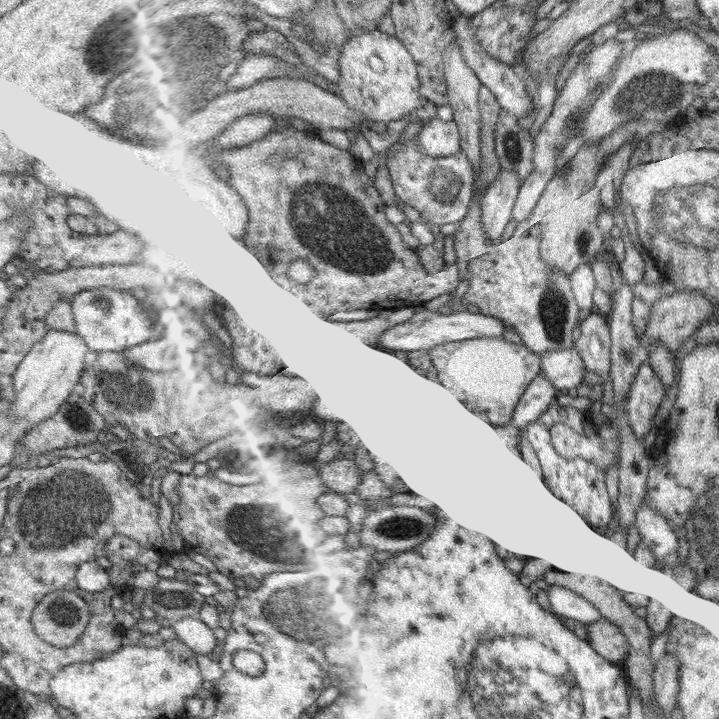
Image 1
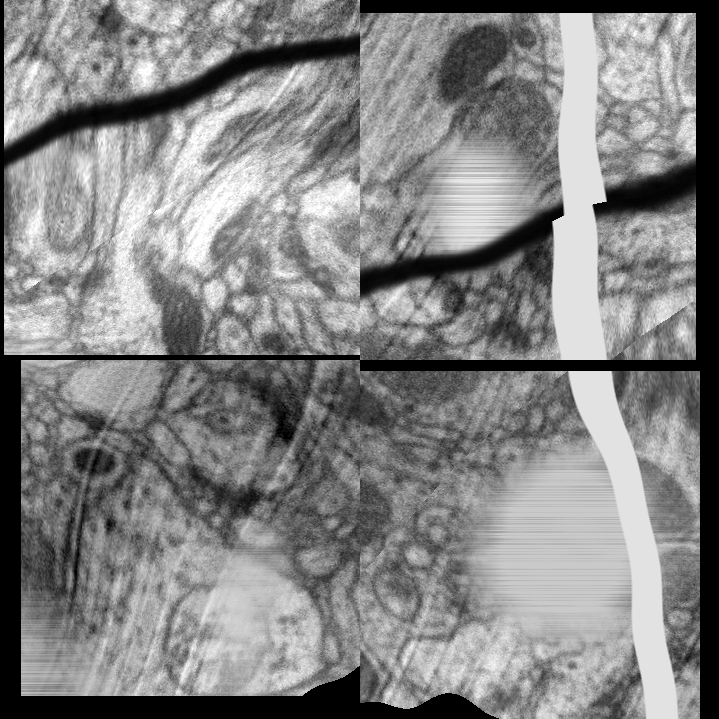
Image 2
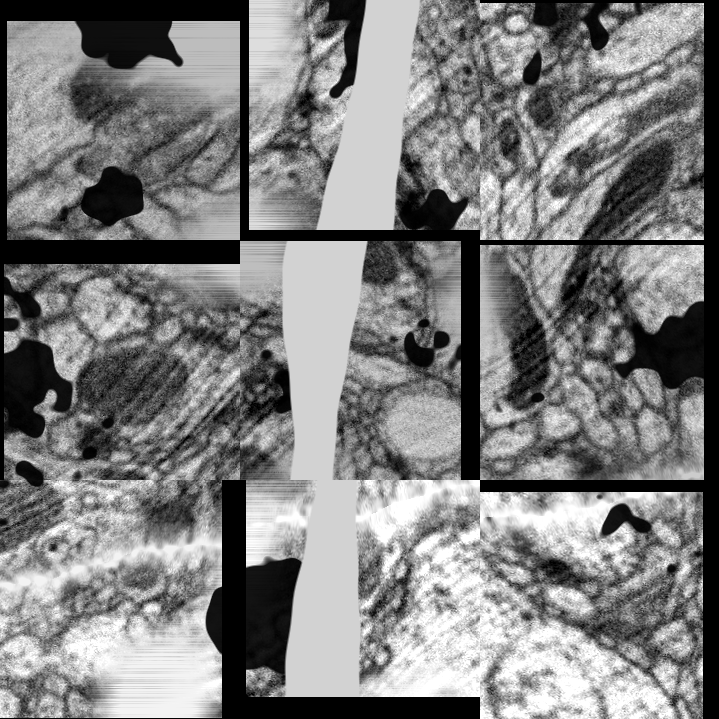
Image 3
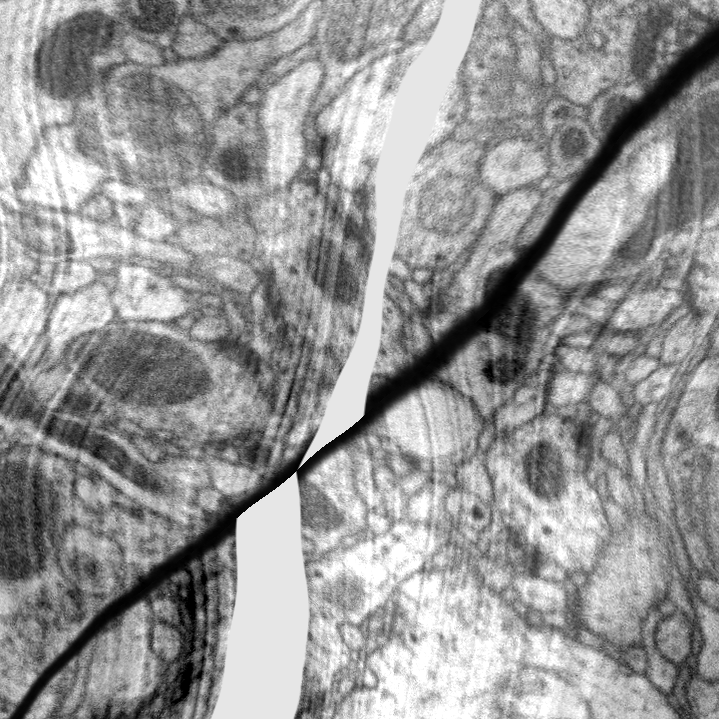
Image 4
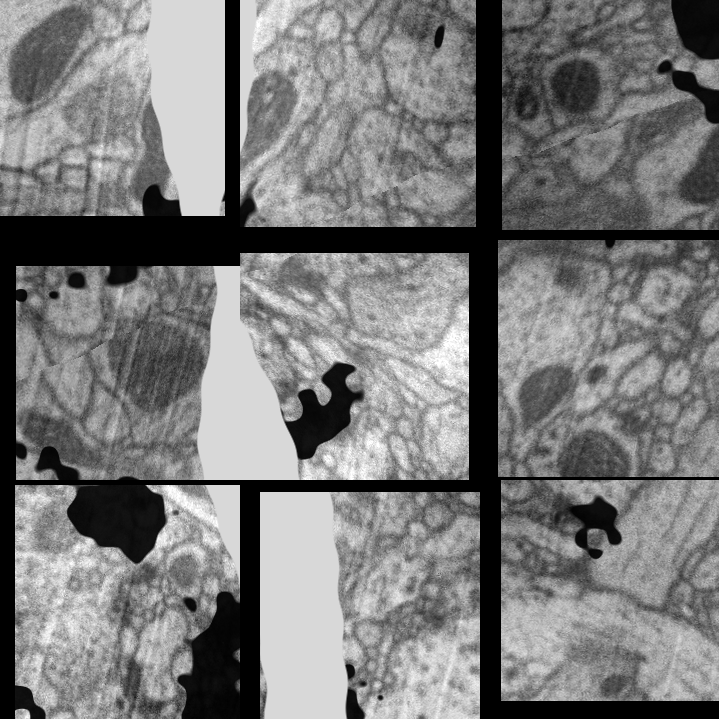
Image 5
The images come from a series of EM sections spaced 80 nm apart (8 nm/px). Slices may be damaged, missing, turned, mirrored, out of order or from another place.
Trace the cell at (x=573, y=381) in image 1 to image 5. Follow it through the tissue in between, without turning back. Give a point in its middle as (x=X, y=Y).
(x=636, y=381)

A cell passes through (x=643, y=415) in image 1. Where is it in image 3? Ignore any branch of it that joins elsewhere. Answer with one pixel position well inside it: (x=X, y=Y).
(x=653, y=428)

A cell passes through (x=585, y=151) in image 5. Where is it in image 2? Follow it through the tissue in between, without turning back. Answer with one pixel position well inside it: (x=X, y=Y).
(x=136, y=207)

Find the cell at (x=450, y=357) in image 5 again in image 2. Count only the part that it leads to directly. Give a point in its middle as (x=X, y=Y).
(x=134, y=316)

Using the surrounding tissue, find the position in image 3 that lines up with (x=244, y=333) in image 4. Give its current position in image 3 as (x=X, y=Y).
(x=200, y=319)

